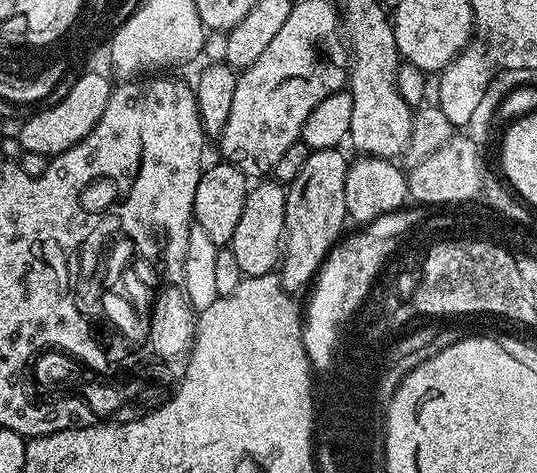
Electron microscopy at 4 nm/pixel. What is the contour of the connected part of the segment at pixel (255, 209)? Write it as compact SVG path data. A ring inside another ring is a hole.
M272 178L258 179L250 187L243 204L243 215L239 218L239 226L235 226L231 245L242 277L267 276L278 267L285 235L286 191L286 185Z

